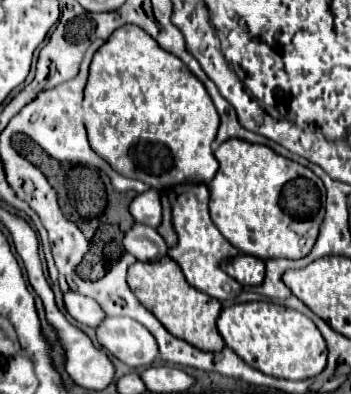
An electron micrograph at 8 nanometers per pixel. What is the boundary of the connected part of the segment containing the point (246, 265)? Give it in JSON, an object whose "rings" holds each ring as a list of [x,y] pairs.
{"rings":[[[236,255],[220,265],[240,285],[260,285],[264,281],[264,261],[252,255]]]}

